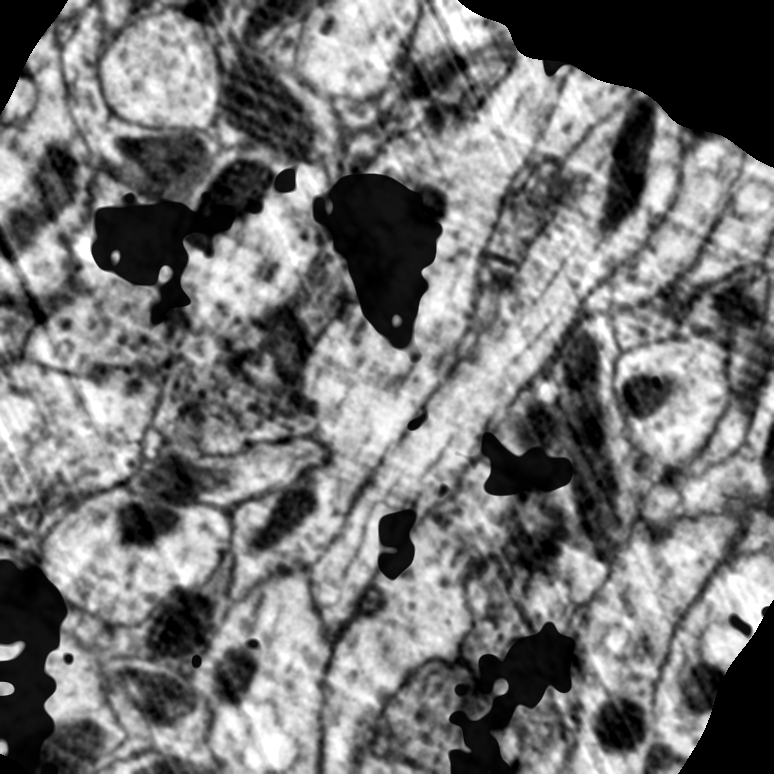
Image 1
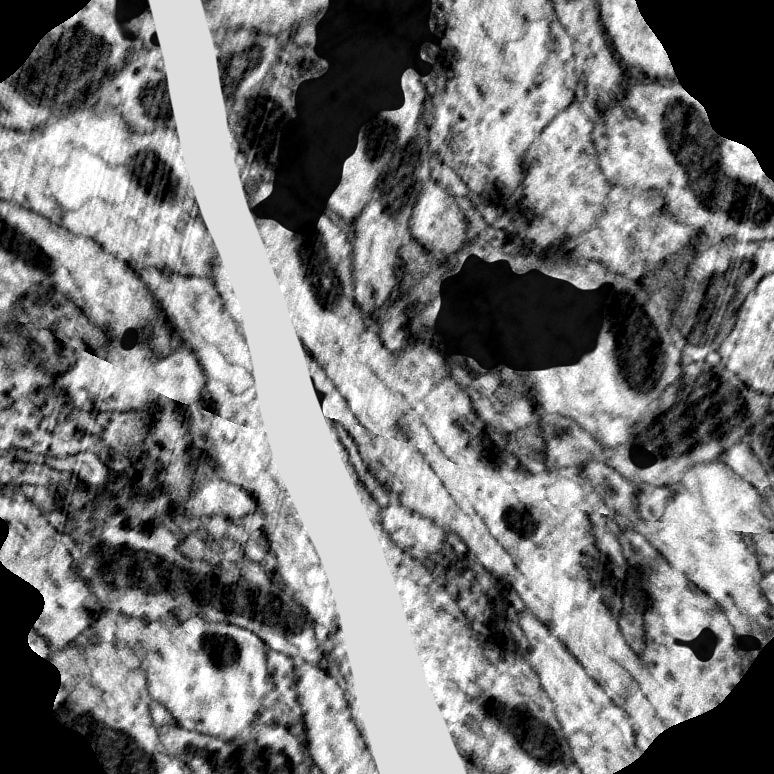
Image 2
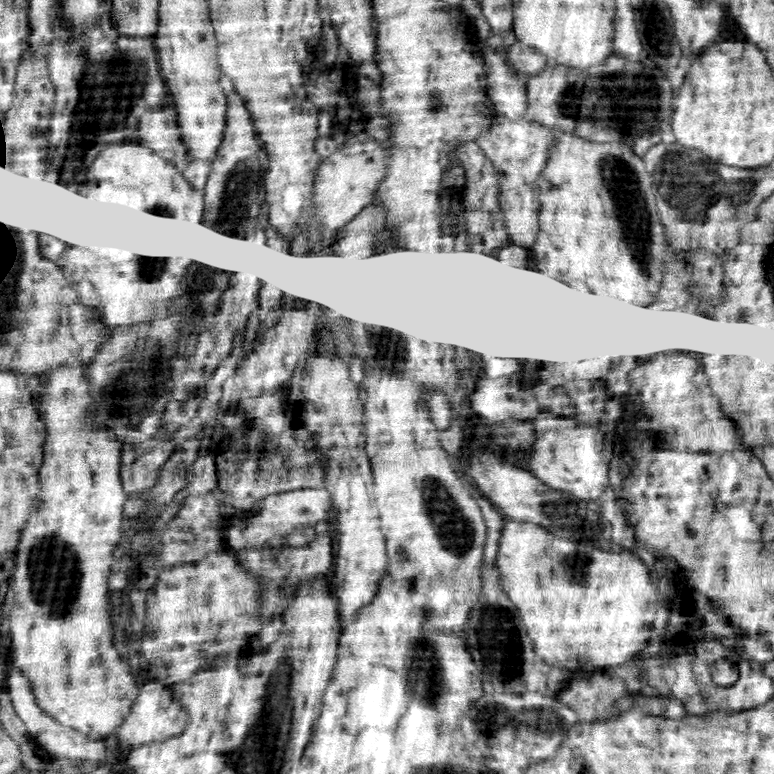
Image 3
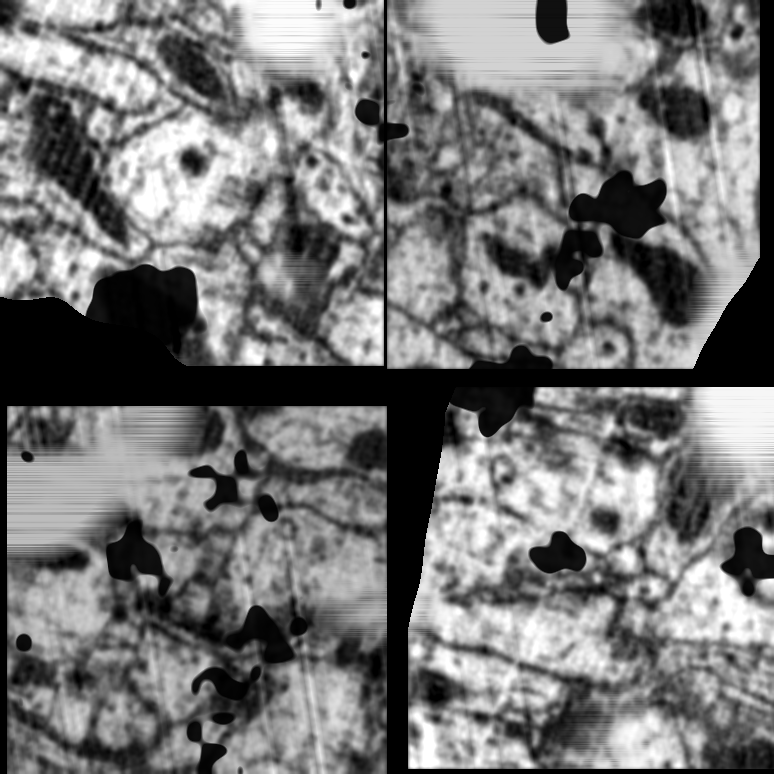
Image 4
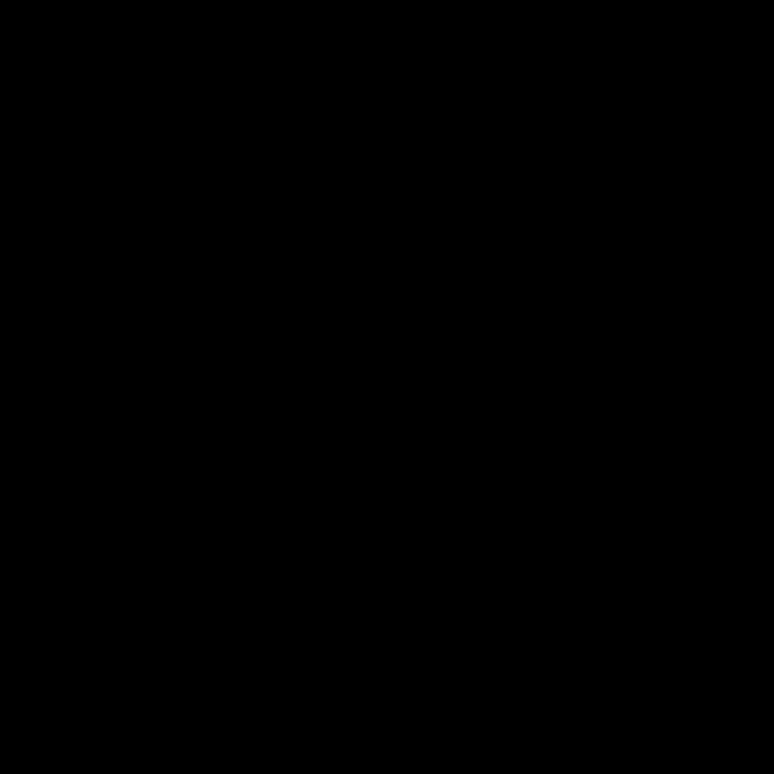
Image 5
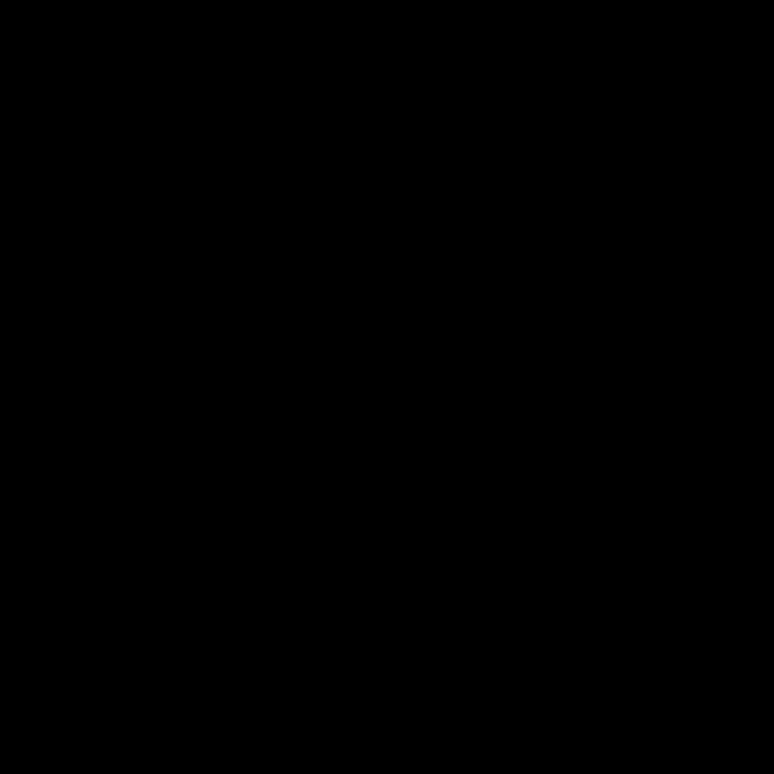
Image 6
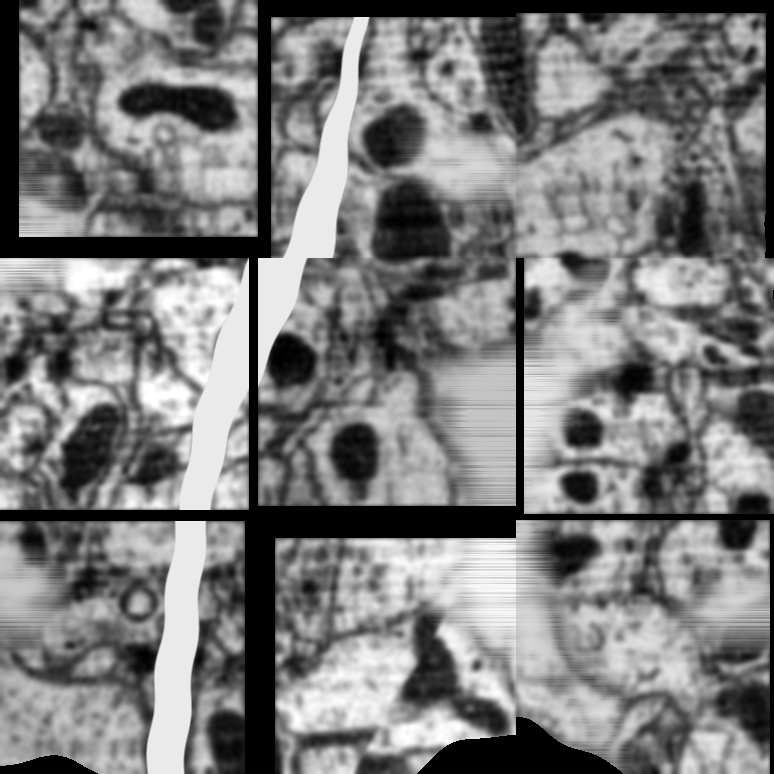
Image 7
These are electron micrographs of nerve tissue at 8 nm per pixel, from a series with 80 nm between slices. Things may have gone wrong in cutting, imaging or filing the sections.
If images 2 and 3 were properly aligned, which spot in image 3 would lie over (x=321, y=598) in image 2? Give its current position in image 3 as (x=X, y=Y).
(x=280, y=183)

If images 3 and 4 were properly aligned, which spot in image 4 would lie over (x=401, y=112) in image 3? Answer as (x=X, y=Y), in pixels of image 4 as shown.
(x=621, y=689)

